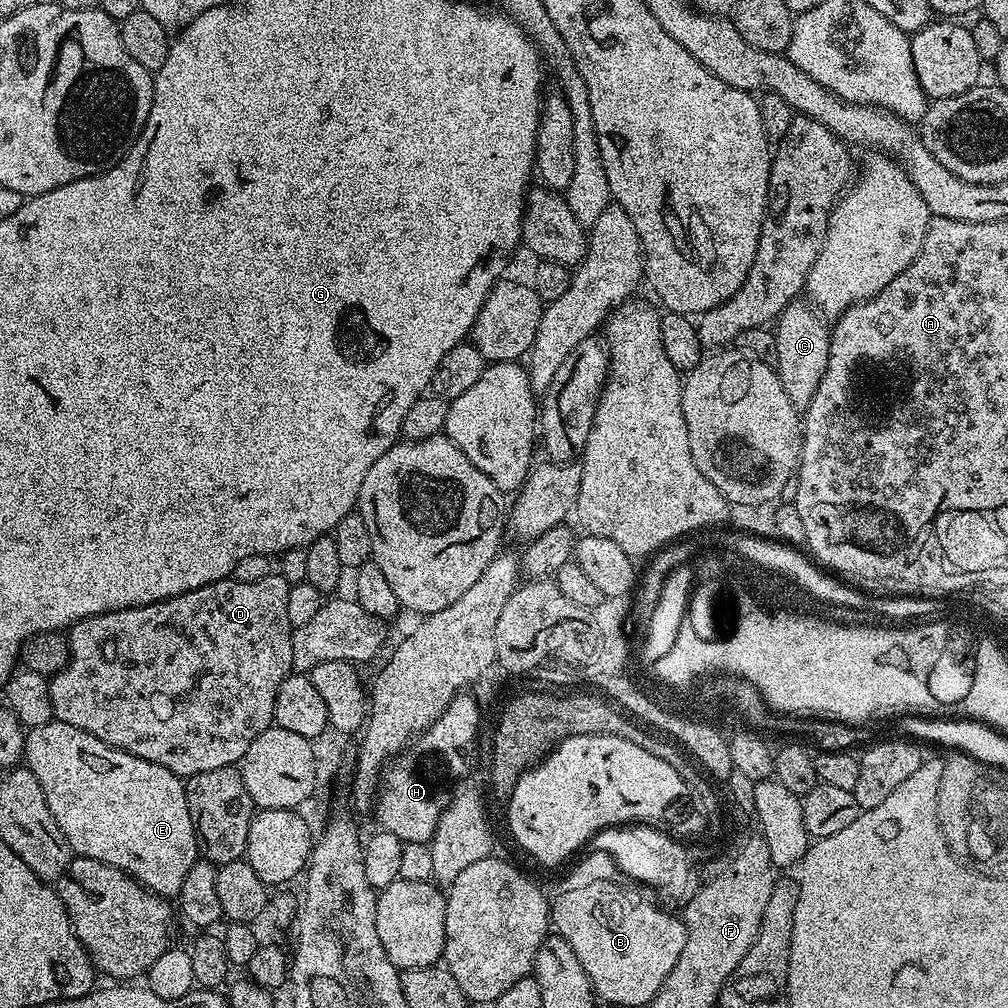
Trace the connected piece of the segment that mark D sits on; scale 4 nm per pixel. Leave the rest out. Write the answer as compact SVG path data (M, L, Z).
M273 574L273 576L264 576L261 580L236 579L219 580L213 584L202 586L198 590L178 594L169 600L98 614L72 625L66 632L70 653L68 665L57 676L51 677L48 682L53 717L70 726L78 726L78 730L86 730L86 734L94 734L94 738L106 742L112 748L129 752L138 758L146 758L146 762L166 766L166 770L170 770L181 778L187 778L194 774L206 774L206 770L218 770L239 765L240 761L244 759L246 750L250 750L250 742L254 742L254 738L258 738L258 734L273 727L276 714L276 695L282 682L293 671L293 626L290 617L286 614L286 598L290 585L284 581L283 576Z

